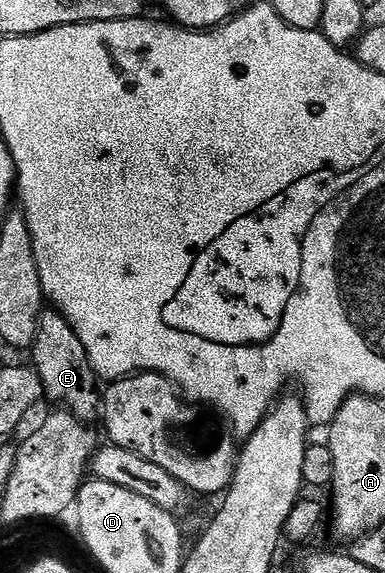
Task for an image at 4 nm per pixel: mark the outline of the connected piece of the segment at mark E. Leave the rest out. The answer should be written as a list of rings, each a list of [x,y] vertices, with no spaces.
[[[46,309],[38,326],[38,336],[32,348],[32,366],[42,382],[42,394],[59,408],[71,411],[81,423],[93,424],[99,418],[103,392],[98,391],[100,380],[88,361],[88,353],[80,337],[68,325],[57,309]]]

